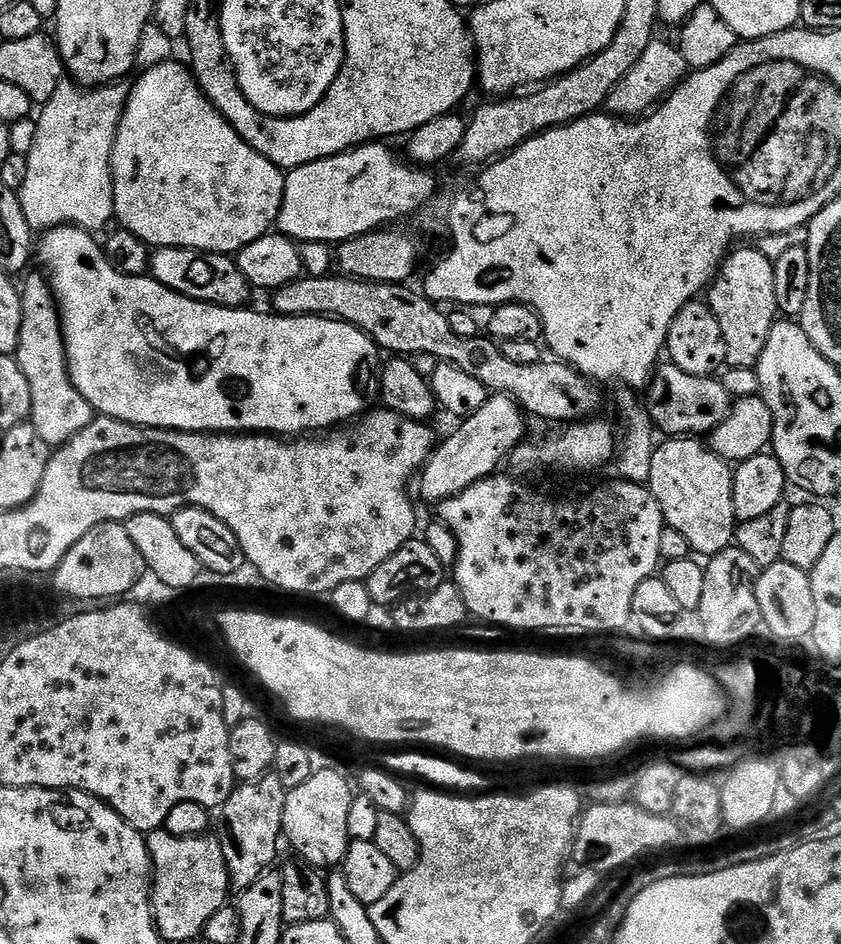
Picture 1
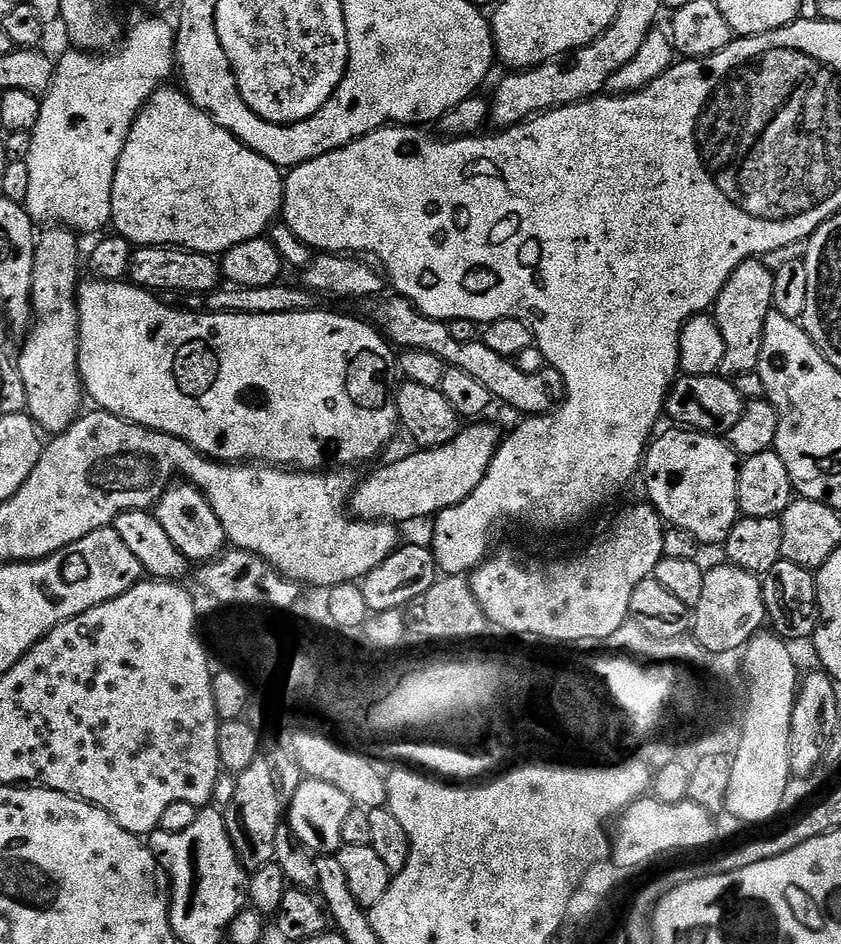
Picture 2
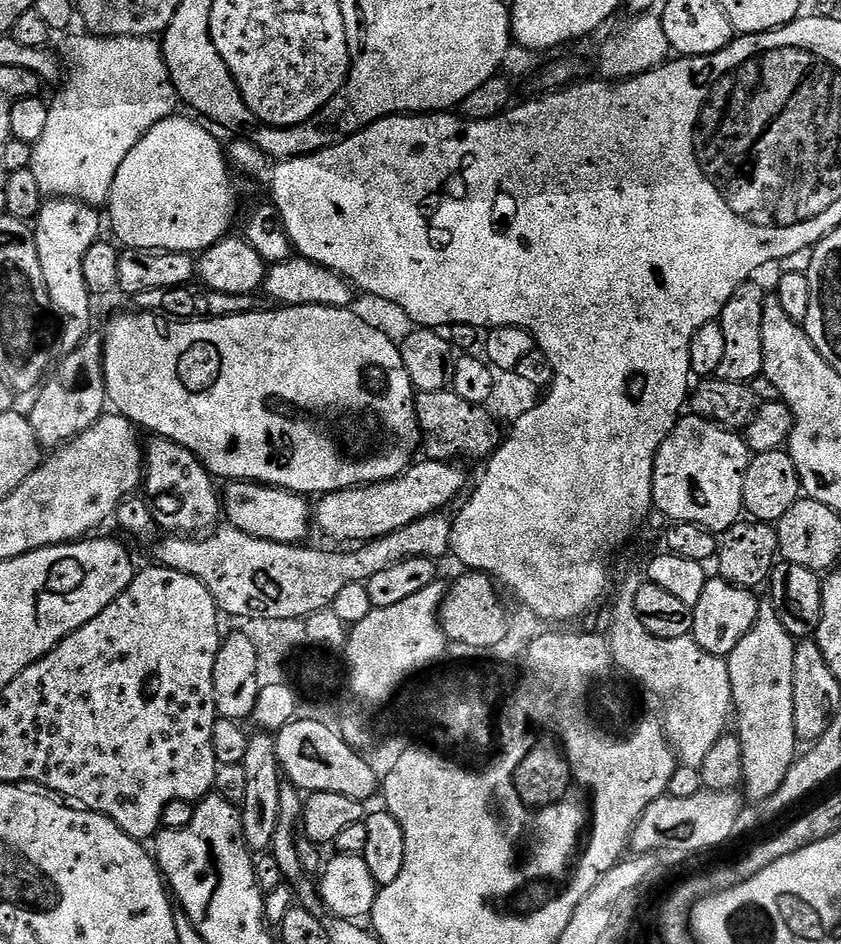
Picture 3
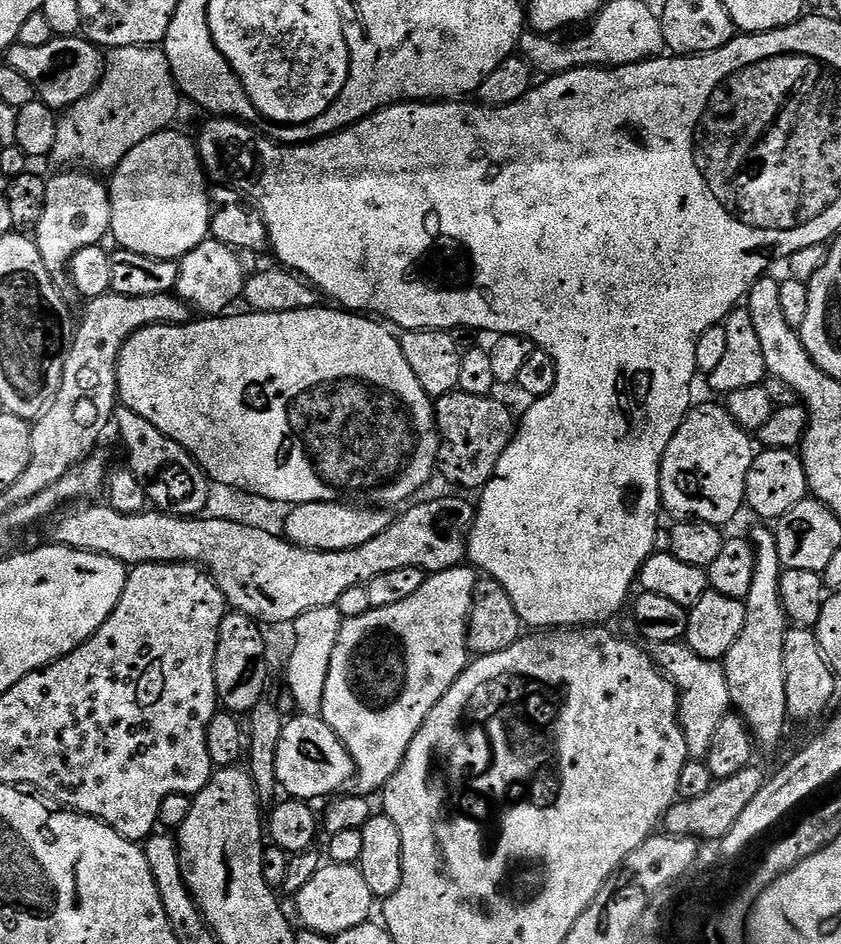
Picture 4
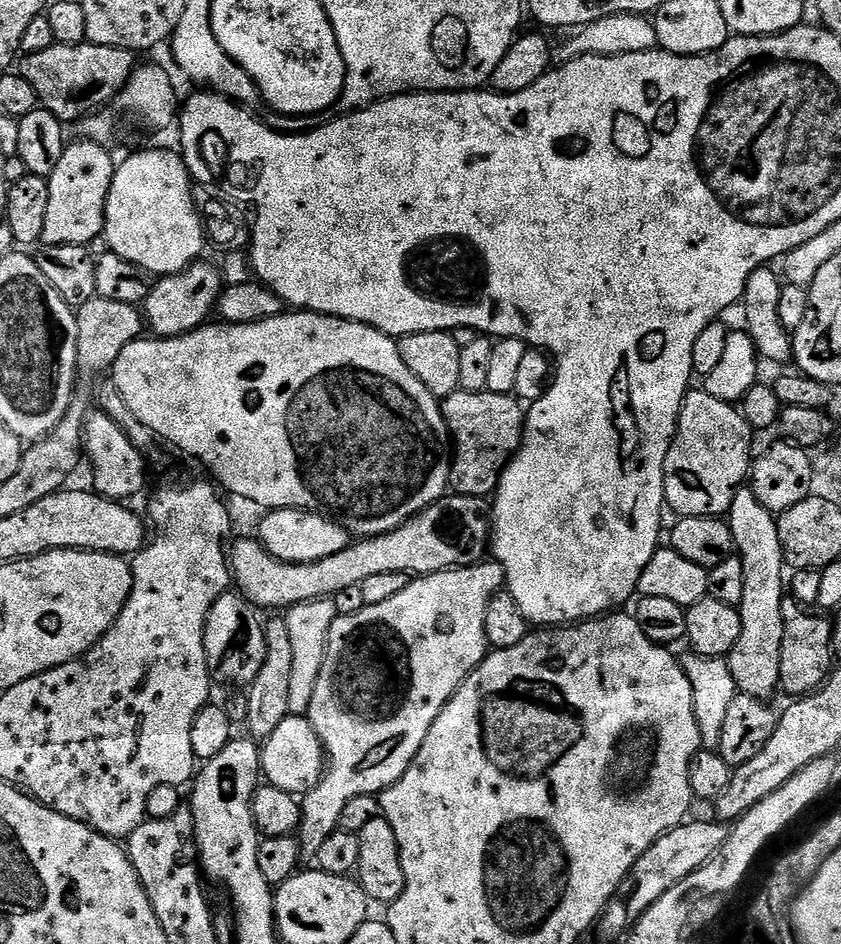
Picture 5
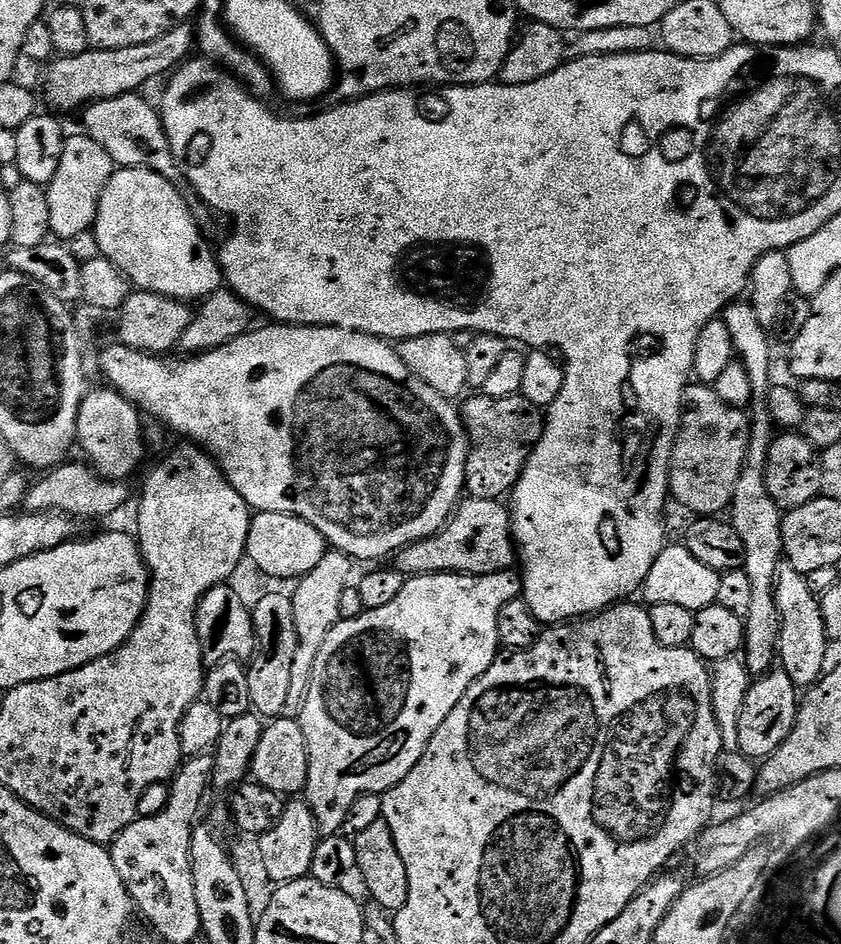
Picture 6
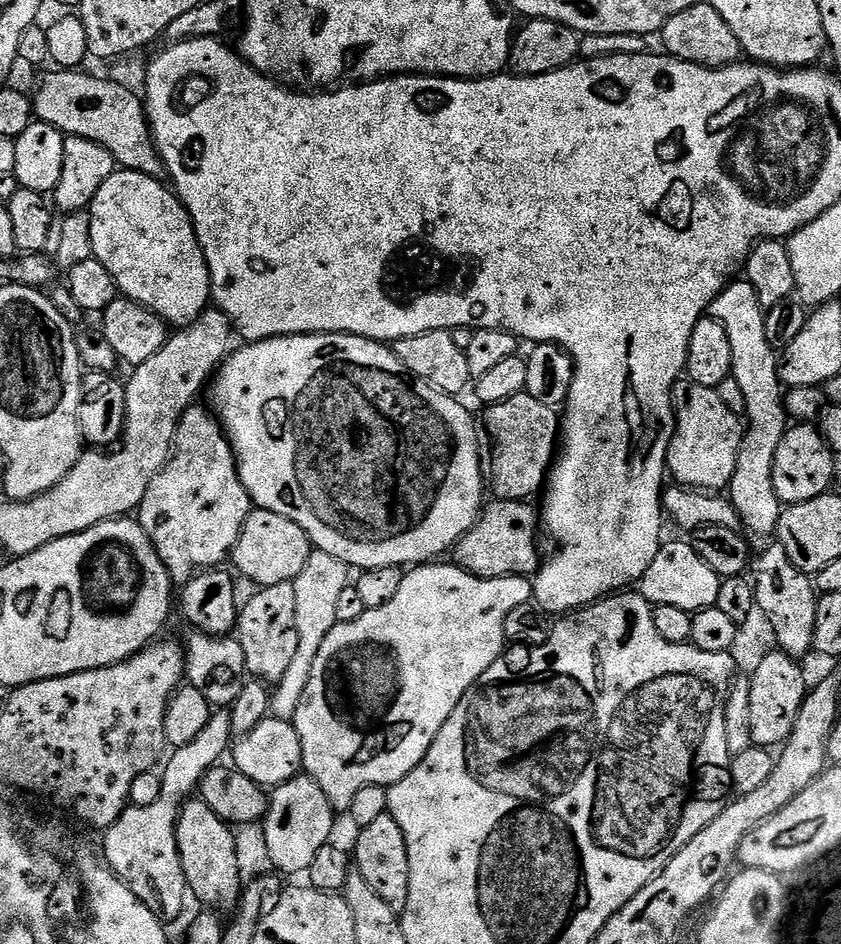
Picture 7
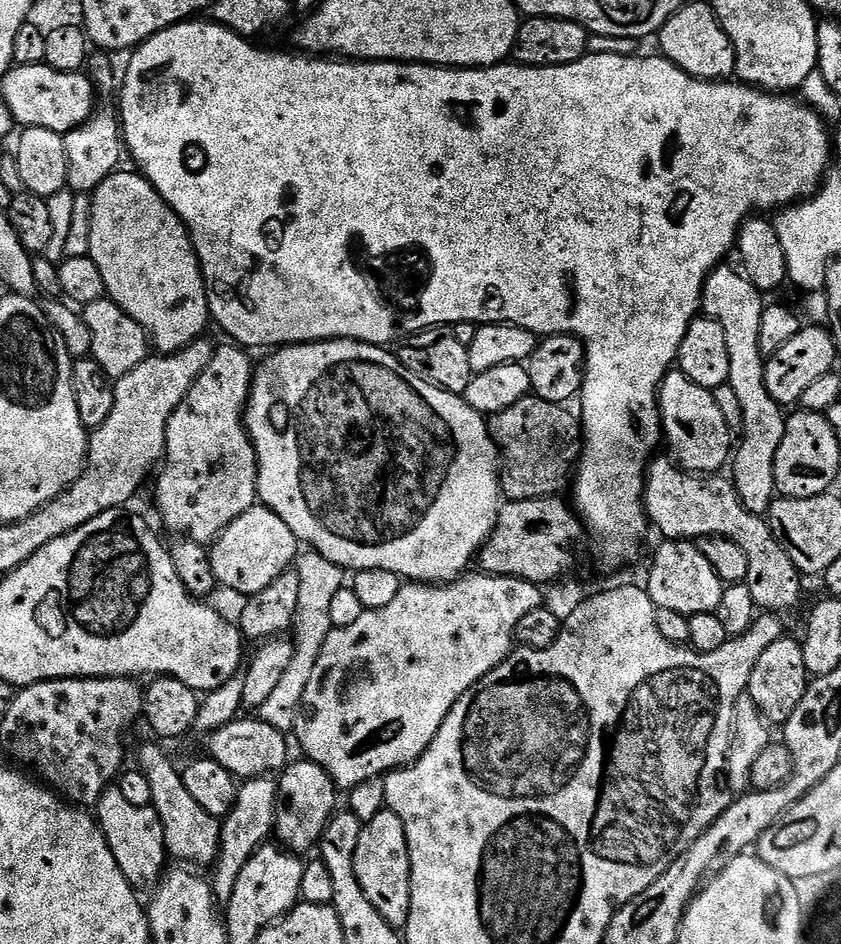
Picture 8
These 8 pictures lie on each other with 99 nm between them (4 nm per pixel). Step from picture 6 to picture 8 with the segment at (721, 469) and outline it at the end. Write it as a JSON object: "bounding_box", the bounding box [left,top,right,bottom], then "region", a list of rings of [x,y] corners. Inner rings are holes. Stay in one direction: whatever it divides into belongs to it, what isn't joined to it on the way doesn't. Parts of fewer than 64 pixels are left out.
{"bounding_box":[660,370,734,474],"region":[[[673,370],[665,376],[664,380],[660,384],[660,410],[662,413],[662,423],[664,426],[664,434],[663,439],[666,441],[666,448],[668,444],[668,448],[672,453],[670,453],[671,459],[675,461],[677,465],[685,472],[691,472],[693,474],[716,474],[721,471],[720,467],[727,465],[730,460],[730,453],[734,448],[734,436],[730,431],[728,423],[726,422],[726,418],[722,414],[722,410],[720,409],[720,402],[717,396],[717,393],[713,391],[711,388],[703,388],[702,386],[698,386],[698,382],[690,382],[690,378],[686,378],[686,374],[679,370]]]}

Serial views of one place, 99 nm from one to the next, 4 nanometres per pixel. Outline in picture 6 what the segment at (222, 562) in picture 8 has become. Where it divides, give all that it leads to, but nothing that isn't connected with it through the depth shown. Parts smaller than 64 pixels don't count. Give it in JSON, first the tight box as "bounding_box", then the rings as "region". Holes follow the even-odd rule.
{"bounding_box":[247,512,330,581],"region":[[[256,512],[252,518],[248,535],[247,559],[260,572],[276,580],[299,581],[310,574],[323,556],[330,551],[330,545],[323,534],[310,522],[285,512]]]}

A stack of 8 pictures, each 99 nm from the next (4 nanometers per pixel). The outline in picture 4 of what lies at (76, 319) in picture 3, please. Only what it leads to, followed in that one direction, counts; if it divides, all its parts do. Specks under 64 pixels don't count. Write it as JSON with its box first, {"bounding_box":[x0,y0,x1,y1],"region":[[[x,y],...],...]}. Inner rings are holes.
{"bounding_box":[34,170,112,290],"region":[[[60,170],[46,186],[46,206],[42,218],[36,223],[34,239],[42,254],[42,262],[46,262],[46,270],[61,290],[69,287],[68,264],[74,254],[86,250],[86,246],[101,243],[112,227],[109,185],[95,178],[100,179],[88,170]]]}

